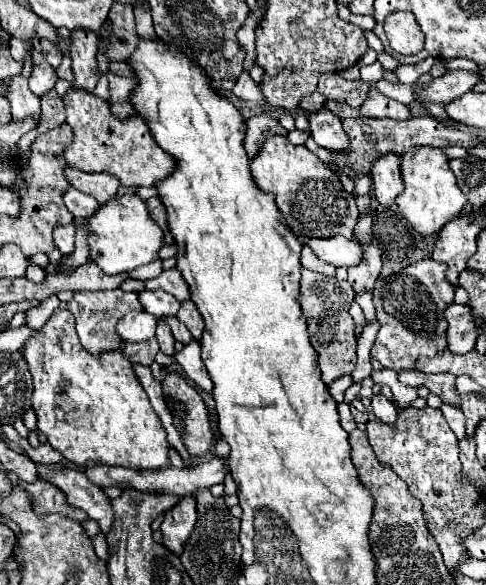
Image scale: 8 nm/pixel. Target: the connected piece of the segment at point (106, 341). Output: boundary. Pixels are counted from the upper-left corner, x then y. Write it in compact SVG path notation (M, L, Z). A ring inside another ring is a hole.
M109 290L109 292L75 292L73 302L69 302L69 310L77 322L77 334L85 350L93 354L101 354L107 350L119 350L121 338L115 332L115 324L121 316L133 310L141 310L137 292L123 292L123 290Z

